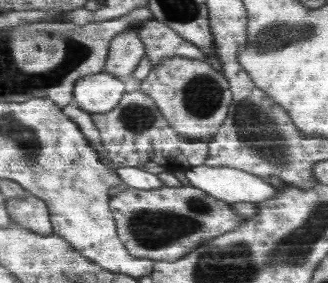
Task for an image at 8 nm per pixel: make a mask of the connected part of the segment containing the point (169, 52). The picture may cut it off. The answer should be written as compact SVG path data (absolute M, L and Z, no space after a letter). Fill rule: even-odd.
M155 18L140 26L139 37L146 46L146 56L152 66L158 66L160 62L174 57L206 60L198 46L188 42L167 23L158 22Z

